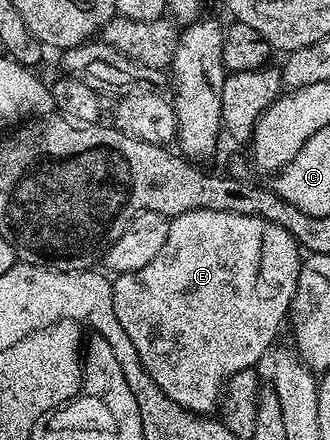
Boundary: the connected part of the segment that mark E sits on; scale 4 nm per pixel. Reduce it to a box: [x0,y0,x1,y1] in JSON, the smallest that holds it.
[113,209,300,415]

